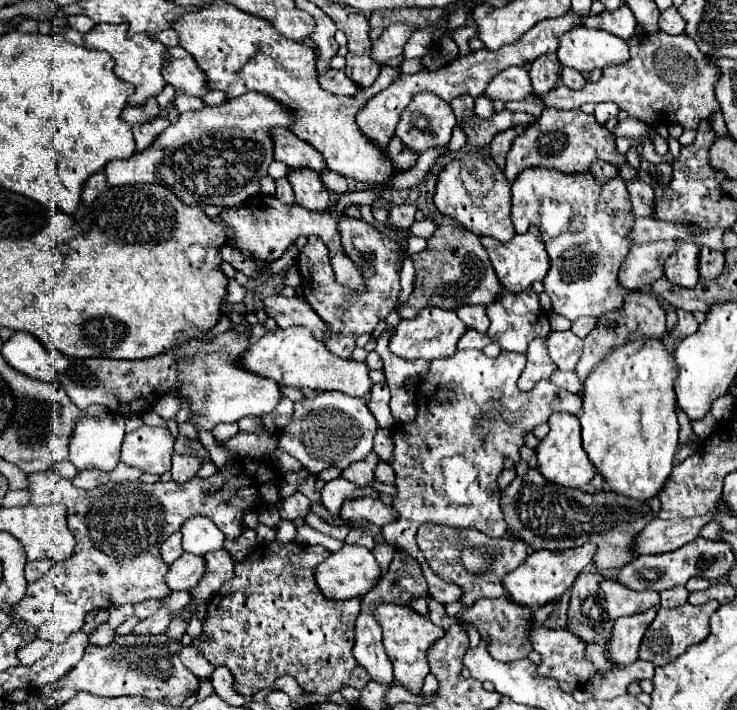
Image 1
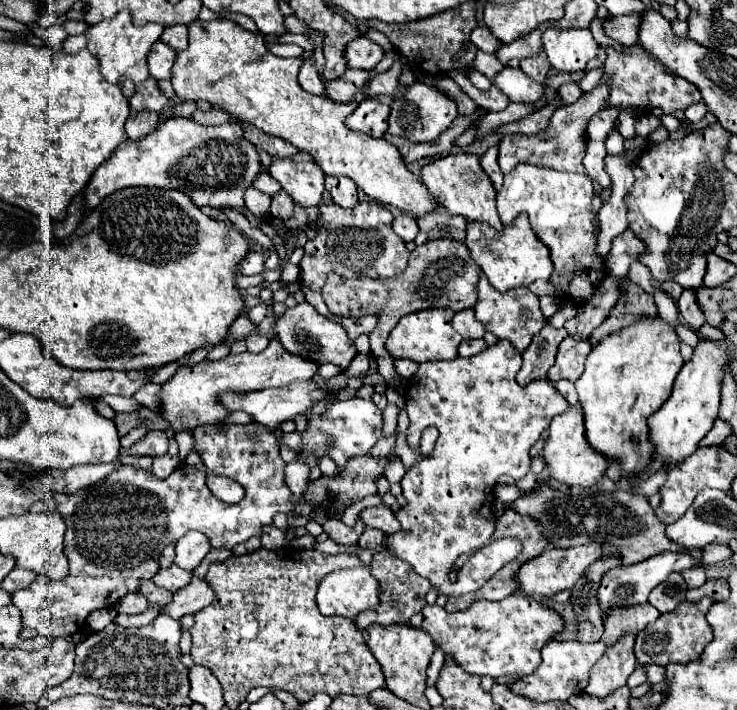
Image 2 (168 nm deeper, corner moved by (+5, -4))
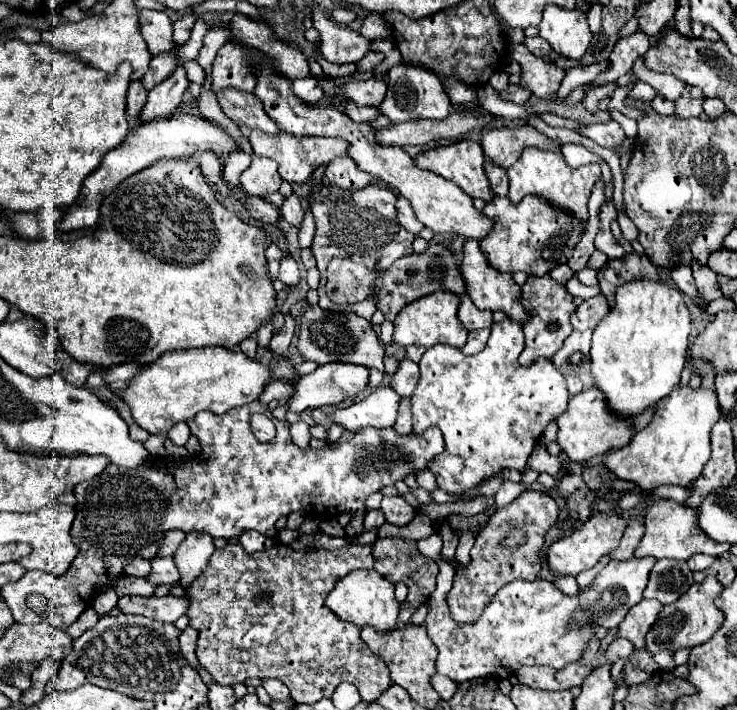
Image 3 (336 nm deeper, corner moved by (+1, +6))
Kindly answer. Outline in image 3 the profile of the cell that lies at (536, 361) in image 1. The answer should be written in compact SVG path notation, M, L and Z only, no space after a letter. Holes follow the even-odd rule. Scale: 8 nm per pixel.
M548 274L546 276L528 276L526 284L522 286L522 304L532 314L530 324L524 324L526 334L526 346L520 354L520 364L530 366L538 358L552 358L564 344L566 336L572 332L570 314L576 310L572 296L566 292L564 286L558 286Z

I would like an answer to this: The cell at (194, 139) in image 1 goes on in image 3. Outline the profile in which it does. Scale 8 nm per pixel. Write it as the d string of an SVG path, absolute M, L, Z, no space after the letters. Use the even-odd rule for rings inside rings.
M172 114L166 118L152 118L152 120L140 120L140 124L136 124L130 134L124 138L124 142L120 146L116 146L114 150L108 152L108 156L104 156L104 160L100 162L100 166L96 168L96 172L92 172L80 190L78 200L68 208L64 222L62 222L62 230L76 230L76 228L88 228L94 226L98 220L98 208L100 202L104 200L104 196L108 196L122 180L126 180L128 176L150 168L152 164L156 164L158 160L180 160L180 158L190 158L196 152L206 152L212 150L214 154L220 154L224 160L234 152L240 150L240 146L236 144L236 140L232 140L232 136L212 124L208 118L204 116L194 116L194 114Z

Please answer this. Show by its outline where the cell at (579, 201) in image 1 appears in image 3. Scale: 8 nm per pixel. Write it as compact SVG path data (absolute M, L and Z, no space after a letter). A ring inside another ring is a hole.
M526 148L522 152L522 156L518 158L518 162L508 168L508 180L510 180L508 200L512 204L518 204L526 194L540 196L550 206L576 218L586 228L586 224L588 224L588 198L590 198L592 188L594 188L598 178L600 178L600 166L598 164L586 164L580 168L572 168L566 164L566 160L560 152Z

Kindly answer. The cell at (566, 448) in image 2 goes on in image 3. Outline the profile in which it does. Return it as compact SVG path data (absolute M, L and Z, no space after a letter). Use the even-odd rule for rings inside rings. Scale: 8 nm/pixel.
M596 388L582 390L580 394L572 396L564 414L556 418L558 422L558 438L562 452L580 464L588 464L590 460L606 456L614 448L624 448L632 438L632 422L630 420L612 420L608 416L608 408L604 408L604 396L596 392Z

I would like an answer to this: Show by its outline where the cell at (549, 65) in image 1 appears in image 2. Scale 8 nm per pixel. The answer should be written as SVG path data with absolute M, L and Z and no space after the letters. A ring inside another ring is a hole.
M544 50L540 54L534 54L530 58L524 58L520 60L520 68L530 76L534 78L536 82L544 82L548 72L550 72L550 64L548 64L548 58L544 54Z

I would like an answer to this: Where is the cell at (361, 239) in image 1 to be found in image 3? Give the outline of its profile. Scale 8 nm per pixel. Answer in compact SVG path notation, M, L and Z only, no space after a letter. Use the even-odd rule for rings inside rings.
M322 186L322 190L310 200L310 208L314 214L314 222L316 222L312 254L322 274L322 280L318 286L320 308L332 310L332 312L354 312L366 320L372 318L372 314L376 312L376 304L372 304L372 300L364 300L360 304L346 304L346 306L336 306L334 302L330 302L324 292L324 282L326 282L324 272L326 272L326 264L334 256L360 258L360 262L366 264L368 268L382 272L390 268L392 262L398 260L400 256L412 254L414 234L410 234L406 228L398 224L394 202L396 202L394 192L388 188L380 188L380 186L366 186L358 192L340 190L336 186Z

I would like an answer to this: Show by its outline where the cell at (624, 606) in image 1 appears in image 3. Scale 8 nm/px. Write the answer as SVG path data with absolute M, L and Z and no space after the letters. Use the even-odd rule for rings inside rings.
M644 598L640 604L632 606L626 618L620 622L618 636L628 638L634 644L634 648L644 648L644 636L654 624L654 620L658 618L660 610L662 610L662 604L658 600Z

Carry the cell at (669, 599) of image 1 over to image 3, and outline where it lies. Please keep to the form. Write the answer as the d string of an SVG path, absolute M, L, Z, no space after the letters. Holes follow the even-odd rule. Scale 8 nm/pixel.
M664 558L658 560L652 568L648 586L644 590L644 598L656 598L662 604L672 604L682 594L686 594L692 584L692 570L686 562Z

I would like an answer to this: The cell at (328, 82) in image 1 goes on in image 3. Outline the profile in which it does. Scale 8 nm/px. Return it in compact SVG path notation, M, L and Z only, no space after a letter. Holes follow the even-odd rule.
M368 52L368 54L366 54L366 56L356 64L356 68L358 68L358 72L374 70L382 60L384 60L384 56L382 56L380 52Z

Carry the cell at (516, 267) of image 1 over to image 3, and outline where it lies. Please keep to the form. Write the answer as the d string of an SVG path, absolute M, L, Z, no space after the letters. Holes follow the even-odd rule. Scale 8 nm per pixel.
M524 196L520 204L512 204L508 198L494 198L482 210L486 218L490 218L492 230L480 242L480 248L492 268L498 272L526 272L534 276L544 276L552 268L566 264L572 258L574 246L580 242L580 224L572 222L572 216L564 216L564 212L556 212L556 208L548 208L544 200L538 196Z

